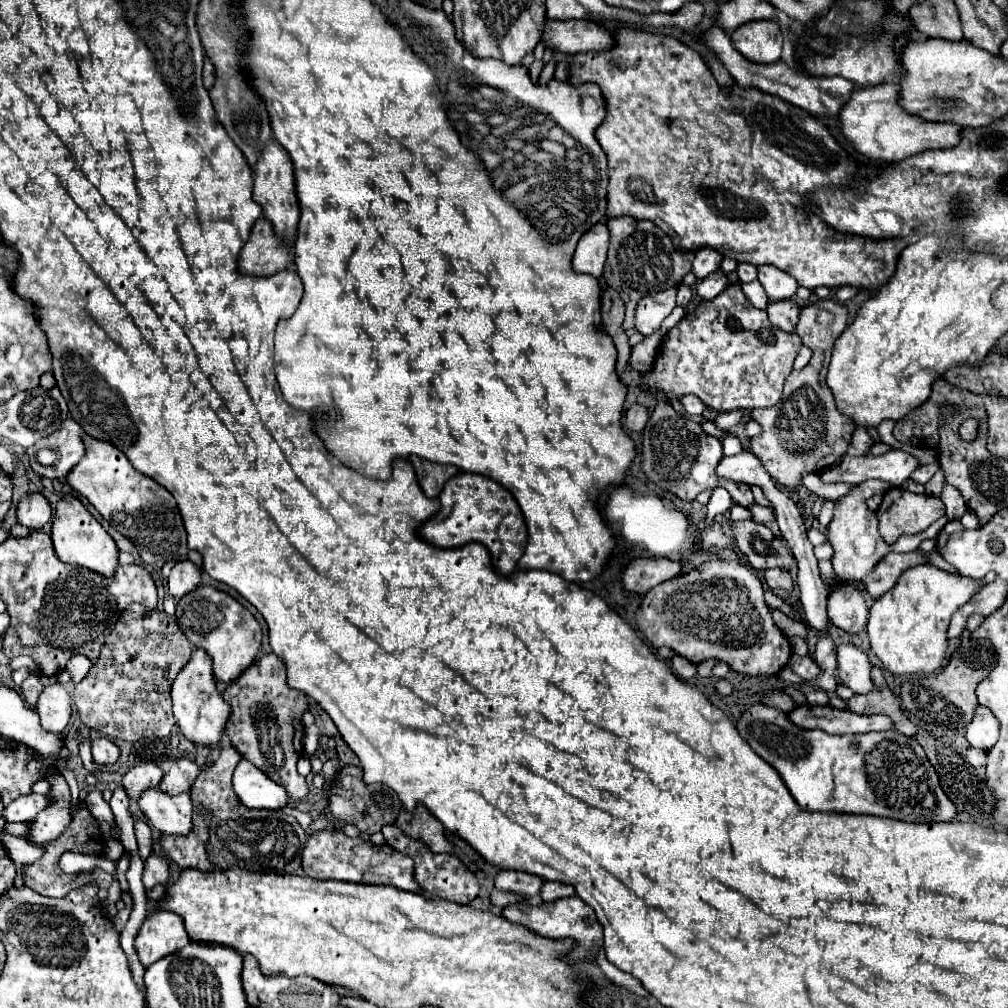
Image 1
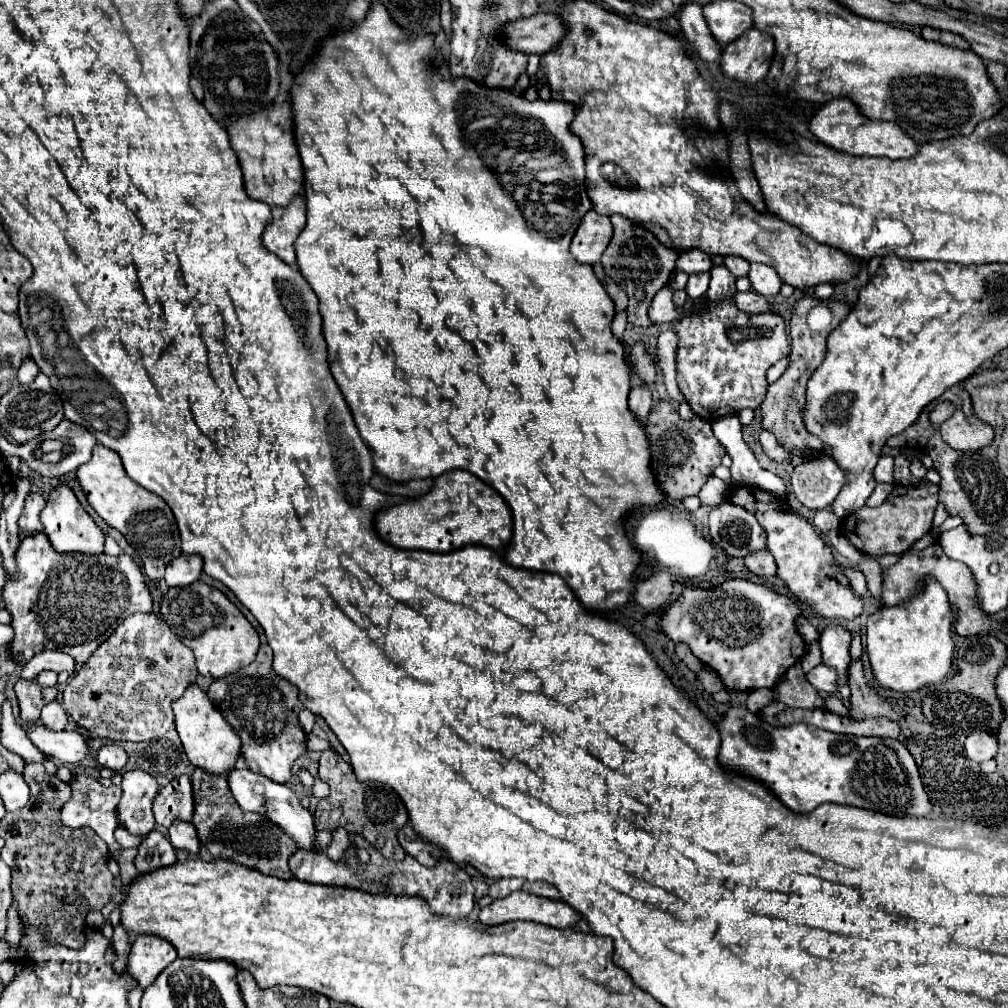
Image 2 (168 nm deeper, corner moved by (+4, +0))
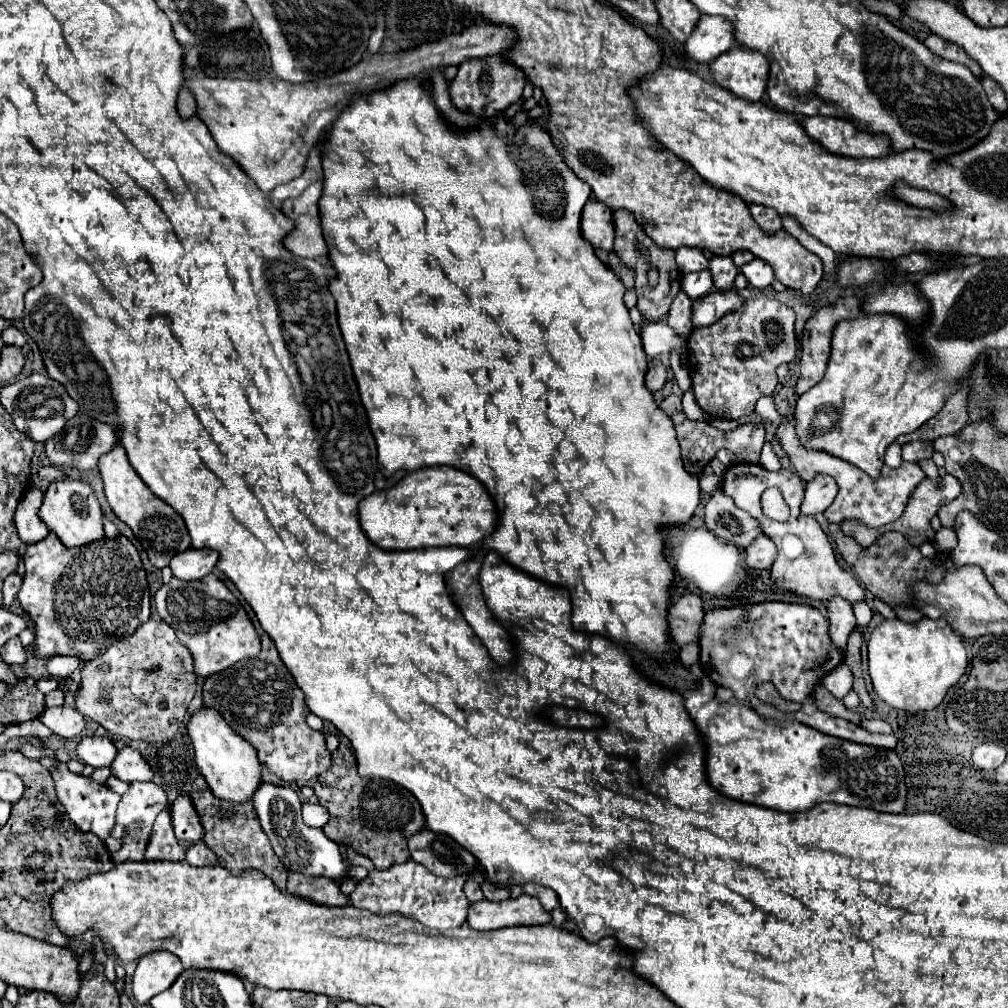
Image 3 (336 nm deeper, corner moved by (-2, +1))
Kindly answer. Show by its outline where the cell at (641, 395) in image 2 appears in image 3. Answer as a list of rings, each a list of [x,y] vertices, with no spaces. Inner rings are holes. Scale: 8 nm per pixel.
[[[652,361],[650,369],[646,373],[646,385],[648,385],[648,389],[652,389],[652,393],[656,393],[658,389],[662,389],[662,385],[666,383],[666,375],[668,375],[666,365],[662,361]]]

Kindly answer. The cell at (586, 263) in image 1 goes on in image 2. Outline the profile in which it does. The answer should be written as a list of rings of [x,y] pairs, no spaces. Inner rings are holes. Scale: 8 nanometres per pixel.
[[[590,210],[582,224],[578,226],[572,244],[570,254],[580,264],[594,264],[600,262],[602,252],[606,250],[610,238],[612,238],[612,222],[608,216],[598,216],[594,210]]]

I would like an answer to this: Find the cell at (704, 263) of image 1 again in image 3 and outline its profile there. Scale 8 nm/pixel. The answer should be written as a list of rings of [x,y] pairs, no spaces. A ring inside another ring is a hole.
[[[680,247],[680,251],[676,251],[676,265],[686,275],[686,273],[708,269],[708,259],[702,251],[696,251],[690,247]]]

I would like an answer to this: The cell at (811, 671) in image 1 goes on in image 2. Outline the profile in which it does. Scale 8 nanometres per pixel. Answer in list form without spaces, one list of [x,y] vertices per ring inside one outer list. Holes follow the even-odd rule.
[[[818,664],[816,668],[812,668],[806,674],[806,678],[816,690],[822,690],[826,694],[834,694],[838,688],[836,686],[836,672],[834,672],[834,668],[830,668],[826,664]]]

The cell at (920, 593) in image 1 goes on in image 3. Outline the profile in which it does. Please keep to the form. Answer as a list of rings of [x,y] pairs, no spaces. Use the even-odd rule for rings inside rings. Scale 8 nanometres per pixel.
[[[900,619],[882,621],[870,633],[868,659],[876,695],[890,707],[908,713],[936,709],[948,689],[960,681],[968,665],[960,637],[944,619],[922,619],[918,623],[904,623]]]

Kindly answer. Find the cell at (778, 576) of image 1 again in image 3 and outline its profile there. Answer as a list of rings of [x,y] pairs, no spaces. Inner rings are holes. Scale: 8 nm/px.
[[[758,535],[746,547],[746,565],[750,569],[770,569],[774,559],[776,559],[776,545],[766,535]]]

